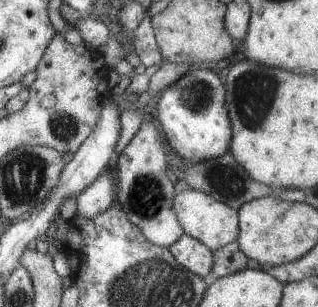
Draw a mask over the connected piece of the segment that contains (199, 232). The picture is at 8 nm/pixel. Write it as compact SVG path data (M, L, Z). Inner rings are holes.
M189 189L177 194L174 198L173 210L177 214L179 224L183 227L184 234L193 236L212 251L223 248L223 246L227 246L239 238L238 211L218 200L213 200L205 192Z

